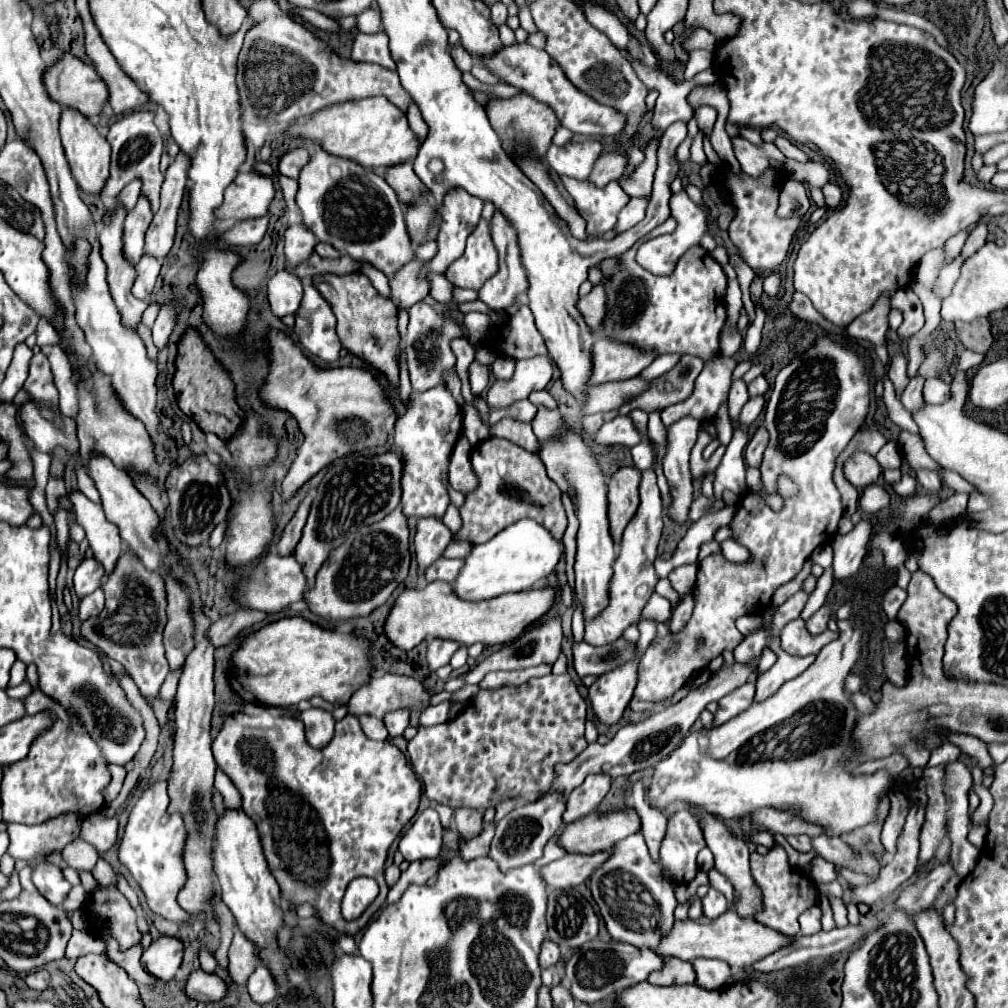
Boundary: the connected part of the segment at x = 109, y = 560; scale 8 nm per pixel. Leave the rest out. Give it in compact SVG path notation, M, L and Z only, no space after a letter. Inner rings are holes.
M81 492L71 494L71 500L73 500L77 524L83 526L83 530L87 532L87 540L93 550L93 556L105 568L105 576L103 576L103 584L105 584L107 576L115 570L115 564L123 552L119 528L105 518L101 504L93 504Z

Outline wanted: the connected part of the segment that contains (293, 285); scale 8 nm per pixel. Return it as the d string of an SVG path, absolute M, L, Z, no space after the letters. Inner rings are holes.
M281 270L269 280L267 294L269 294L269 304L275 316L295 314L303 298L303 284L295 274Z

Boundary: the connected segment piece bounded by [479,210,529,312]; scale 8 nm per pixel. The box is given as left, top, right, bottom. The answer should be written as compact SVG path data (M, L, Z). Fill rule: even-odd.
M495 210L493 218L491 218L491 236L495 242L495 248L499 252L499 272L487 280L483 284L483 288L479 290L479 298L495 312L505 312L511 306L515 306L517 302L523 302L527 296L527 276L521 264L521 250L519 250L519 242L517 242L517 230L513 228L513 224L509 222L509 218L505 218L505 214L501 214L501 210Z

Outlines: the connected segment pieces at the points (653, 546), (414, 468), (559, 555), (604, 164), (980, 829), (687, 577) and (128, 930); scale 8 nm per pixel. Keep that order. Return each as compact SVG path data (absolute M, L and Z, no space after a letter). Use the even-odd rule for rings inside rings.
M653 470L643 472L639 494L641 494L639 510L623 532L623 538L619 544L619 556L613 564L613 576L609 584L609 604L603 612L585 620L585 640L593 646L613 644L615 640L621 638L621 634L631 624L639 624L641 612L649 602L649 598L655 594L655 586L659 582L659 576L653 568L653 560L657 556L657 544L663 528L663 500L661 500L661 492L657 488Z
M445 384L409 396L407 412L395 424L395 446L403 462L401 476L401 508L407 518L437 518L441 520L451 504L449 498L449 458L463 434L461 406Z
M519 520L493 536L493 540L473 546L471 554L465 558L465 568L453 586L457 596L465 600L489 600L507 592L531 590L533 586L545 582L563 558L563 540L555 540L549 530L541 528L533 520Z
M605 152L599 156L589 180L597 186L605 186L613 180L619 180L619 176L623 174L623 170L627 168L629 158L625 154L619 152Z
M971 826L971 828L969 828L969 834L967 834L967 840L969 840L975 848L981 848L983 842L985 842L985 836L987 836L987 828L985 828L985 826Z
M687 564L687 566L679 566L669 574L669 582L673 586L673 590L683 596L687 592L691 592L694 588L697 578L697 564Z
M97 886L91 896L87 898L87 902L83 904L81 908L87 916L87 922L89 922L89 928L93 932L97 932L101 936L101 940L105 942L105 952L107 954L107 942L111 938L115 938L115 942L119 944L119 950L125 952L133 946L137 946L141 942L141 932L137 928L137 910L129 904L129 900L119 892L117 886Z

